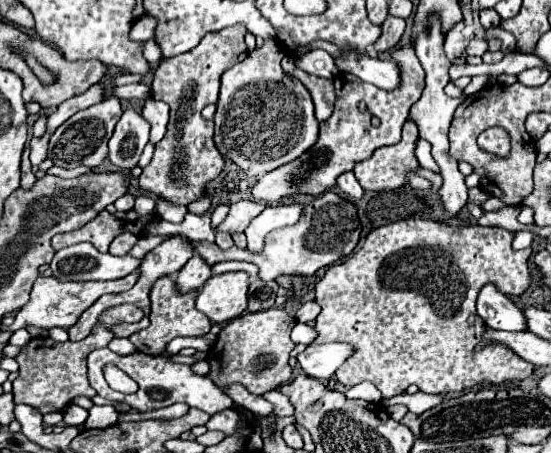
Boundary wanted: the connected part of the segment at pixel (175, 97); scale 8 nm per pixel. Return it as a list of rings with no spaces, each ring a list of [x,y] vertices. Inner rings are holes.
[[[243,25],[207,33],[195,49],[161,61],[157,67],[153,97],[171,107],[171,119],[167,135],[155,145],[155,155],[139,177],[143,191],[161,195],[175,205],[189,205],[199,199],[205,193],[207,183],[223,171],[223,157],[213,143],[213,121],[203,119],[201,111],[205,105],[217,103],[221,75],[247,57],[245,33],[247,29],[243,29]]]

